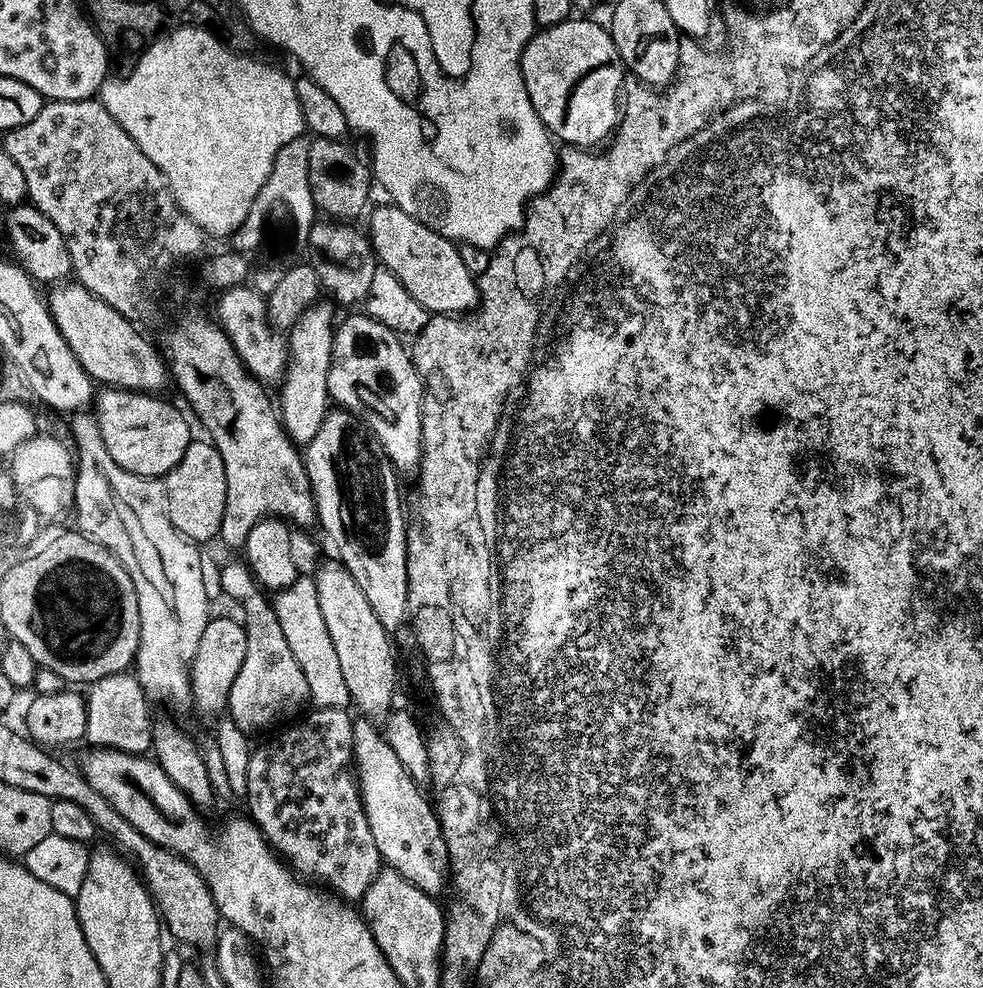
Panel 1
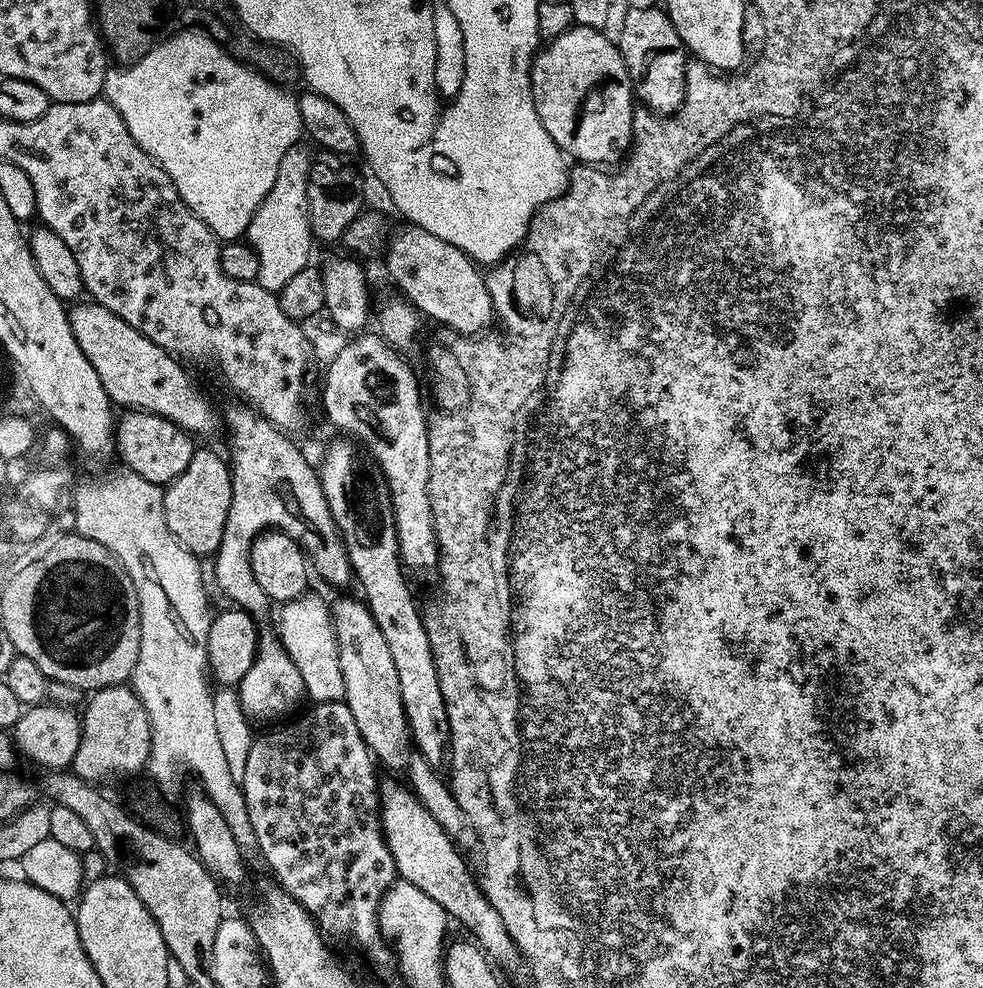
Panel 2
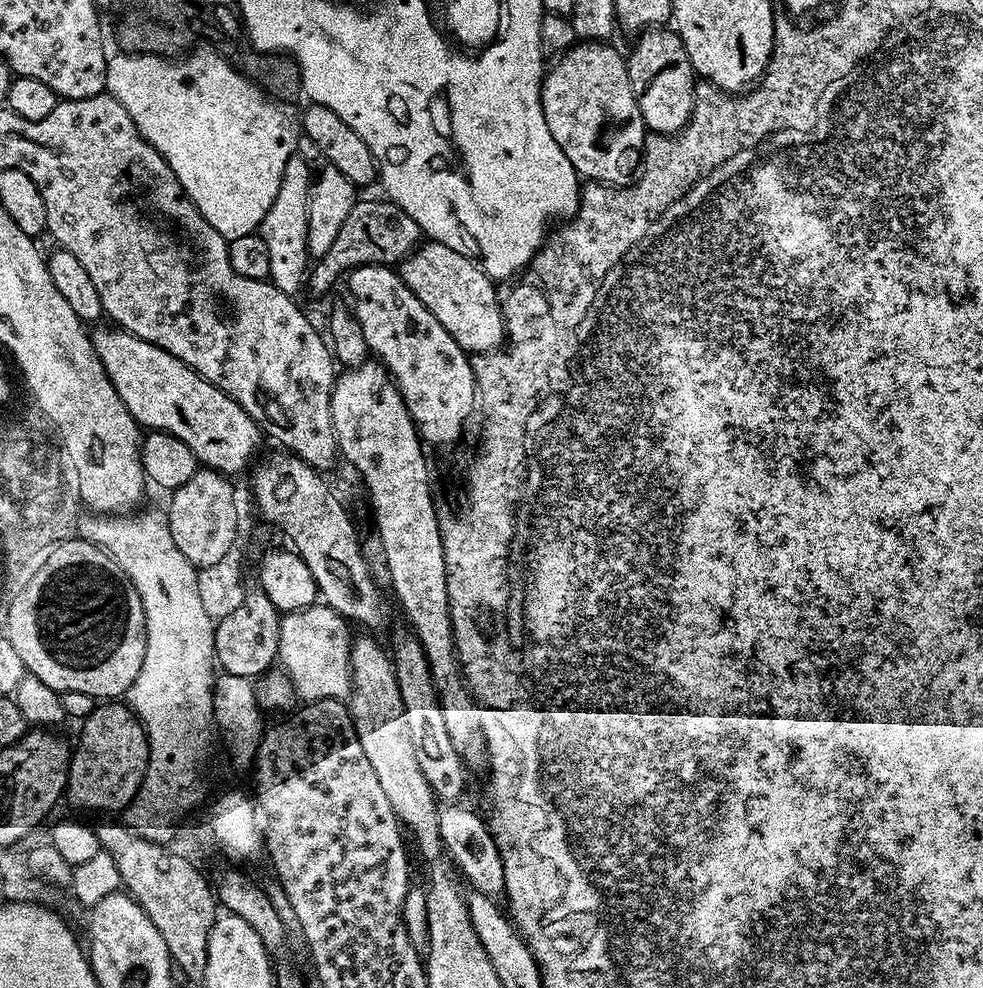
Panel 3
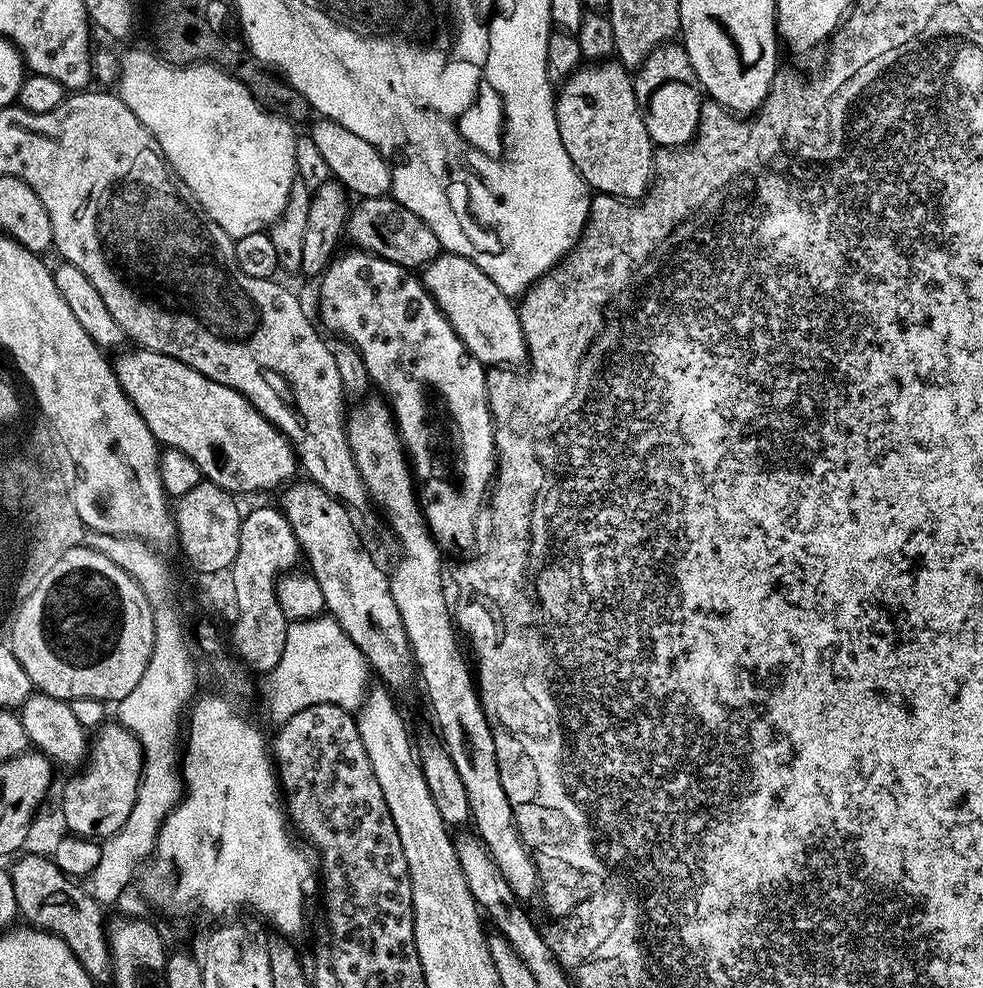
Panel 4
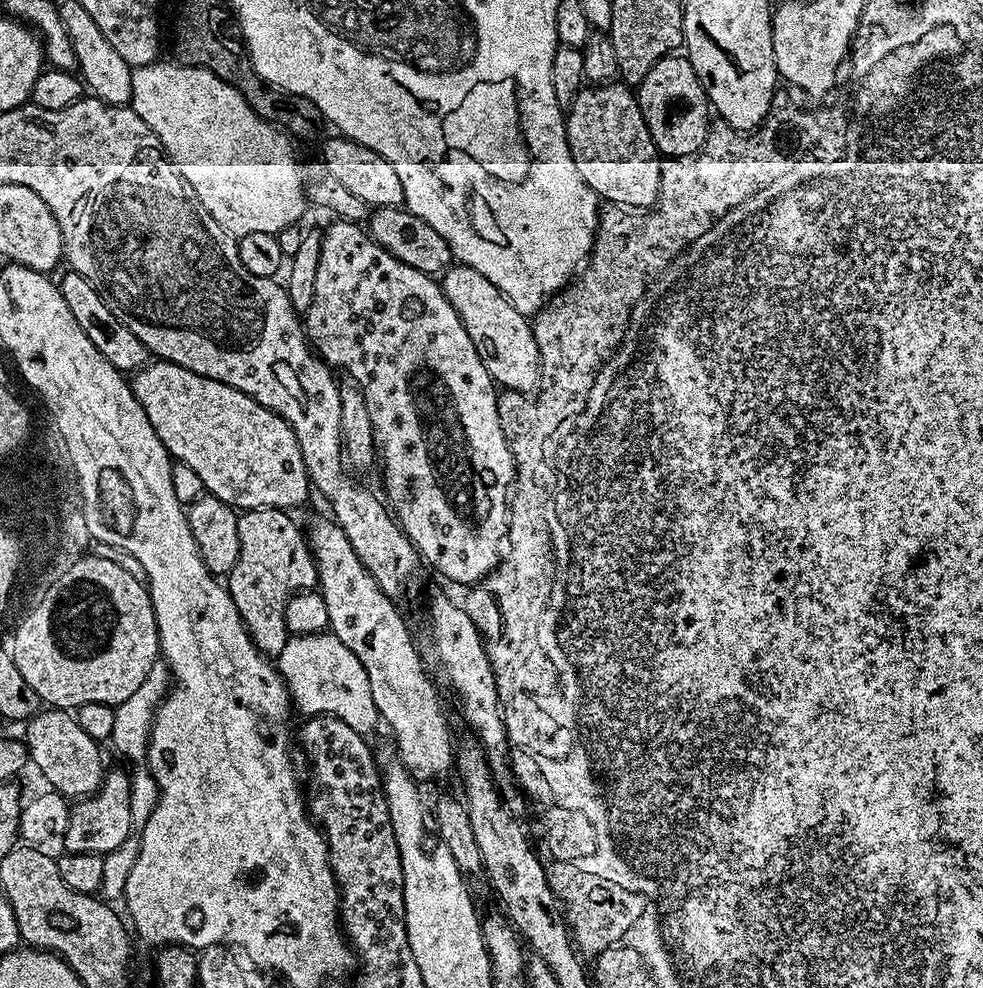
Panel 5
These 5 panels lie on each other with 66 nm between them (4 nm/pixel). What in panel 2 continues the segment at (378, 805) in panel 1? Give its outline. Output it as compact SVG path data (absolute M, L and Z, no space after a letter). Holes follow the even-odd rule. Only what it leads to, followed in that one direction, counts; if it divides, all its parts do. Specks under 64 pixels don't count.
M388 780L379 785L380 793L380 828L384 832L384 840L388 843L390 854L396 863L399 879L413 883L427 897L432 898L438 906L445 909L447 915L457 920L471 939L482 949L493 965L501 964L504 968L512 968L518 964L516 943L510 938L502 916L494 910L492 903L480 891L479 883L474 882L473 875L464 866L464 860L456 853L451 844L449 833L444 827L420 805L416 793L403 783L395 784Z

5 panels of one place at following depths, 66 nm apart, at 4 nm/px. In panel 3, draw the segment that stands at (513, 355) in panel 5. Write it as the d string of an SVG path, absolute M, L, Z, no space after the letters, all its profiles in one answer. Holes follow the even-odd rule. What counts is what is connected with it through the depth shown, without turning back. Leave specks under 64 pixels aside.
M428 240L421 243L407 259L399 263L398 271L406 286L414 291L422 306L446 326L450 338L458 342L458 346L469 354L479 354L482 352L497 351L505 343L506 329L504 326L504 316L500 312L502 303L501 297L496 296L497 285L491 276L488 276L470 258L458 254L458 250L450 250L450 246L442 246L436 240Z

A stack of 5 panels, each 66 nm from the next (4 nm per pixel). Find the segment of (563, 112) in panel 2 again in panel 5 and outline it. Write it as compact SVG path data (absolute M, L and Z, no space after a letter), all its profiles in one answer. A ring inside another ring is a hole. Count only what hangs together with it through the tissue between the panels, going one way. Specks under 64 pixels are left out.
M623 82L585 86L566 108L564 126L568 135L570 154L574 158L574 166L578 166L578 174L594 190L601 201L619 204L629 210L648 210L655 205L660 196L660 165L662 157L657 152L650 138L650 130L646 126L646 118L642 118L640 101L637 93Z

